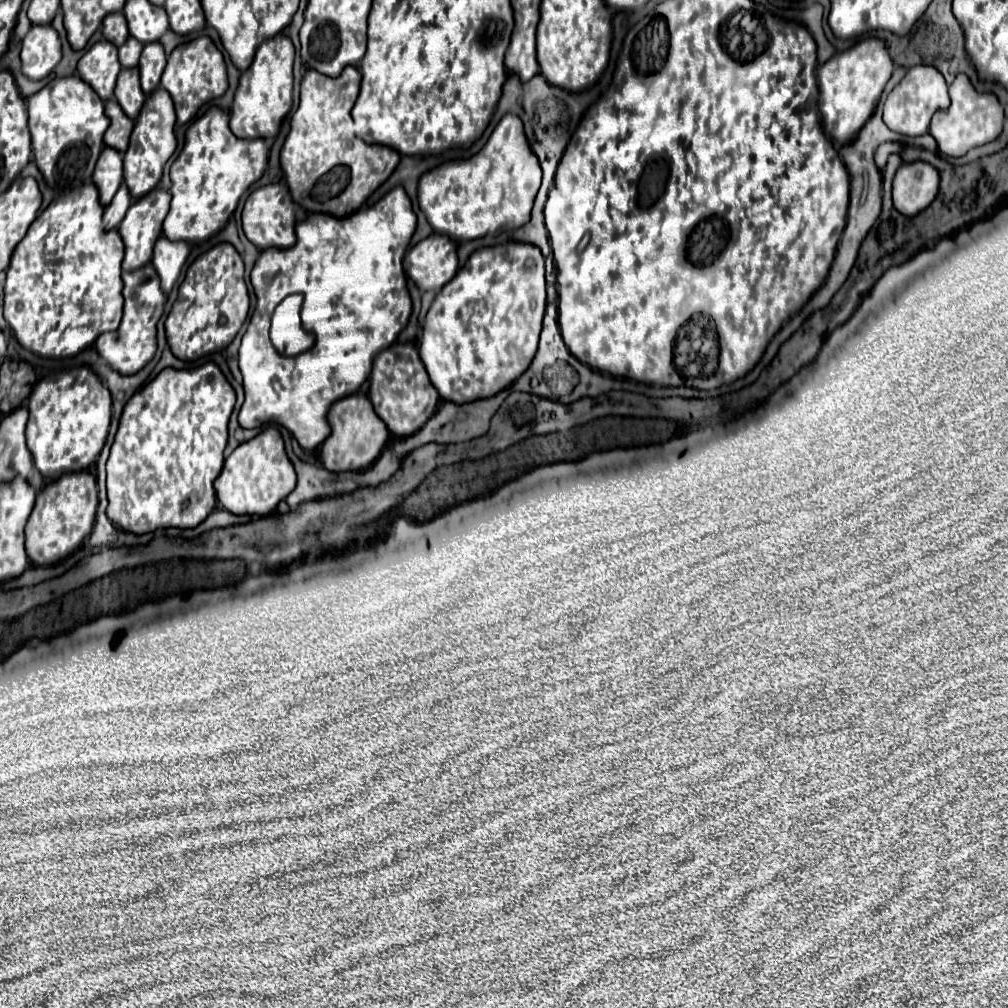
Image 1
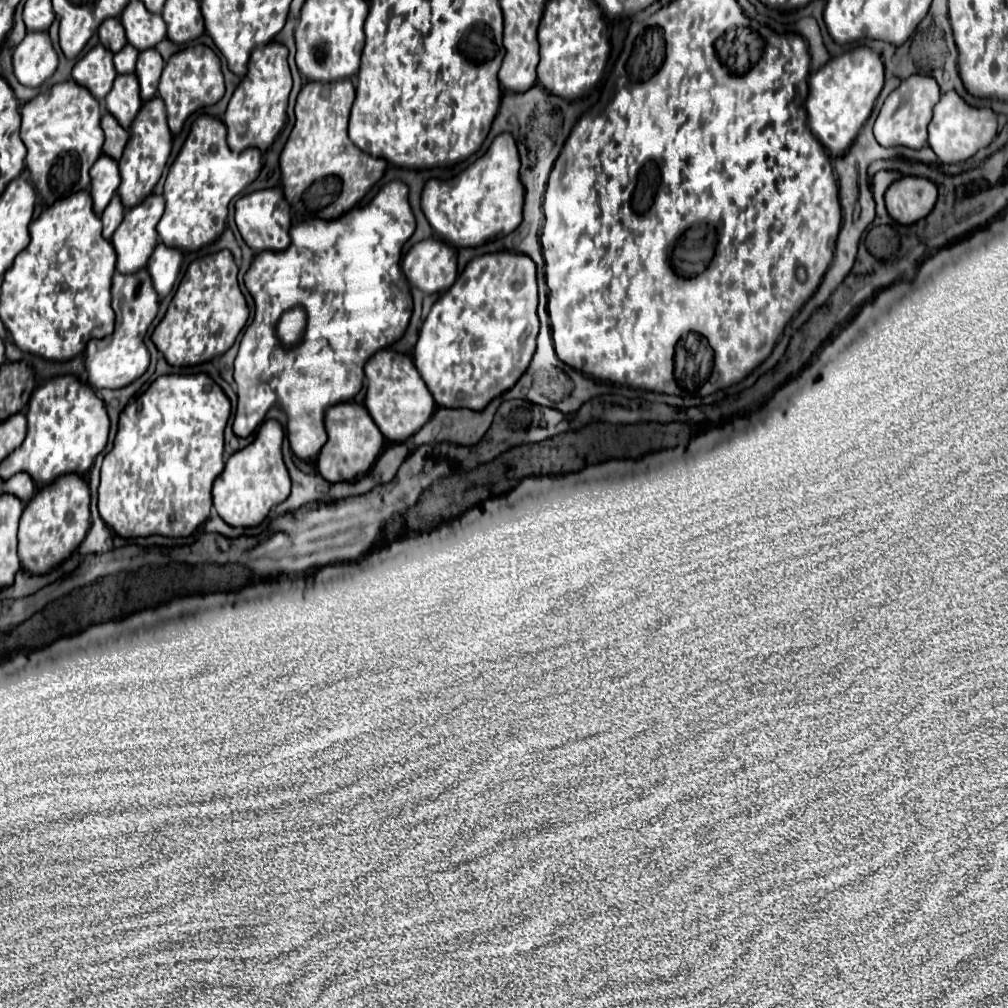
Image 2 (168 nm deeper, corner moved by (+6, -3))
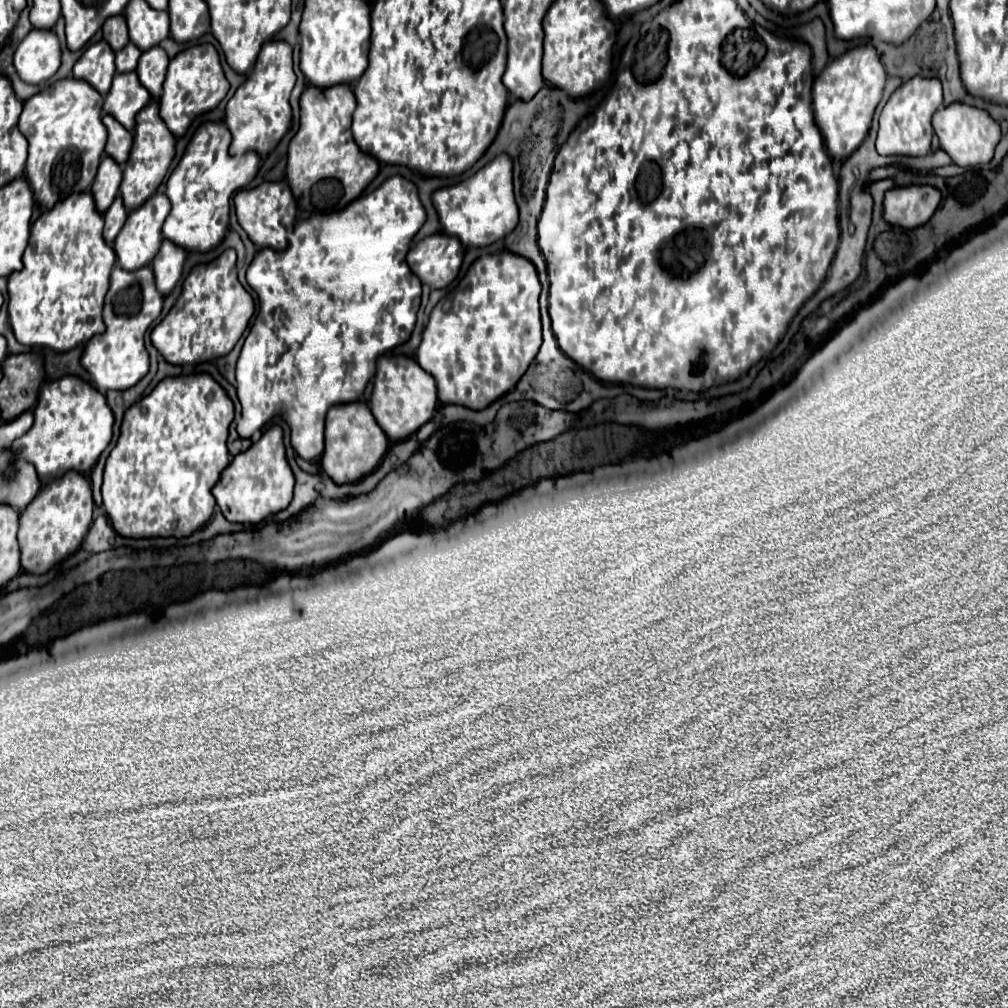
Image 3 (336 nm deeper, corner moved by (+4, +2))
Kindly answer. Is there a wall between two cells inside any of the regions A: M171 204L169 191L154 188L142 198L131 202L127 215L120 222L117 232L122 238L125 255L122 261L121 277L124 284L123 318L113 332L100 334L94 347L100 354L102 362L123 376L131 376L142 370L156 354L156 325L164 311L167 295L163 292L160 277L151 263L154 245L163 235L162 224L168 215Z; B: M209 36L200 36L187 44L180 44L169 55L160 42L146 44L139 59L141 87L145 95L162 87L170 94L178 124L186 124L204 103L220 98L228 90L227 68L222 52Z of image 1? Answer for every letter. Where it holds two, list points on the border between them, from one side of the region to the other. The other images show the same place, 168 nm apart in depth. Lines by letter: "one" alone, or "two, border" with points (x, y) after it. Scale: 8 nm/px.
A: two, border (150, 263), (145, 263), (135, 269), (121, 271)
B: two, border (167, 55), (165, 66), (159, 77), (160, 86)

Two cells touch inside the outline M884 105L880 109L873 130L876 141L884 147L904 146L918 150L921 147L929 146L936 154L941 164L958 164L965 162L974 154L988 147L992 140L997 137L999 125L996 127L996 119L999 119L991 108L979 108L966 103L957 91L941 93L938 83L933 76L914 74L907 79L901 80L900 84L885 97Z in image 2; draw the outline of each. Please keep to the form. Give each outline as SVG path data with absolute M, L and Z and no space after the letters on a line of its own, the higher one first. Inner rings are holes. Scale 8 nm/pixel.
M914 74L901 80L900 84L885 97L873 130L876 141L884 147L904 146L918 150L927 146L927 128L933 117L934 106L941 99L941 91L933 76Z
M957 91L945 92L934 106L933 117L927 128L927 146L936 154L938 165L965 162L979 149L988 147L997 137L999 125L996 127L996 119L999 119L999 116L991 108L971 106Z

